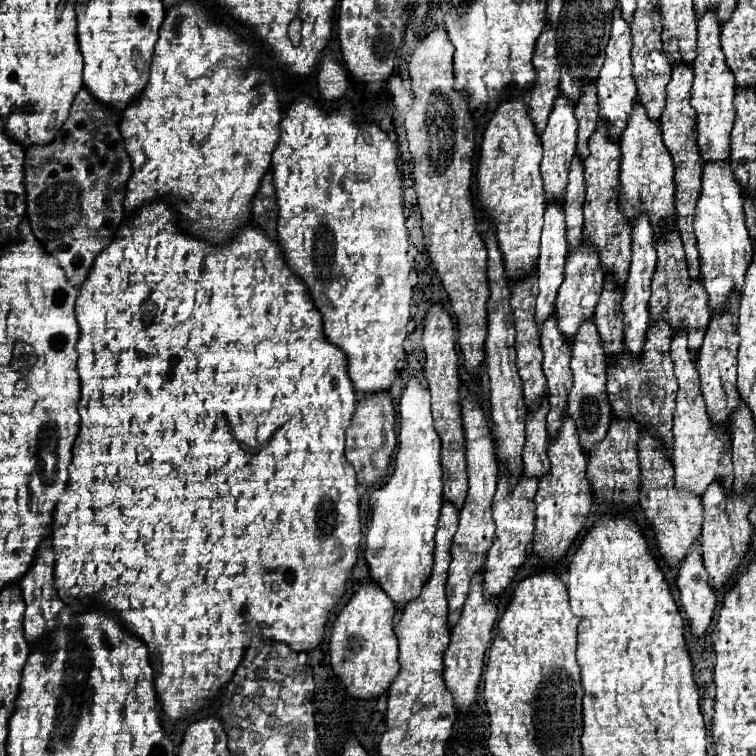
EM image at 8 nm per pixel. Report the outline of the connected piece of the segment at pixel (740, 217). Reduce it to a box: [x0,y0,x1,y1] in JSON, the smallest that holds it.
[694,161,754,311]

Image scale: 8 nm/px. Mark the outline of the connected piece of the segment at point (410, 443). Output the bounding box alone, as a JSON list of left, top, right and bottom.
[364,377,442,609]

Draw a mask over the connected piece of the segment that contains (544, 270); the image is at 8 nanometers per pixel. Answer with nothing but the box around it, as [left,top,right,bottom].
[536,203,568,327]

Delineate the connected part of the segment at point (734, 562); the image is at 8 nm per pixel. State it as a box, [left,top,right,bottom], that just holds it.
[700,483,754,591]

